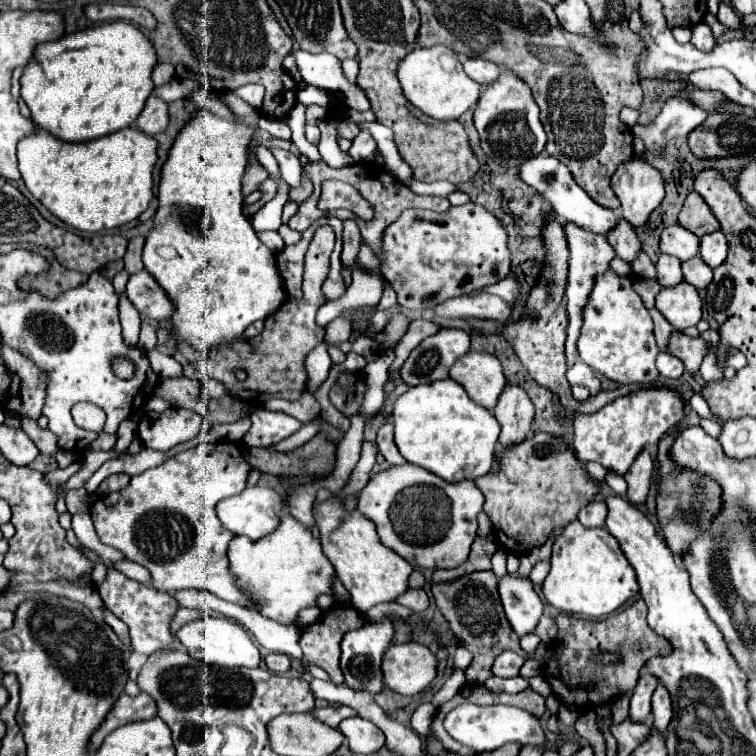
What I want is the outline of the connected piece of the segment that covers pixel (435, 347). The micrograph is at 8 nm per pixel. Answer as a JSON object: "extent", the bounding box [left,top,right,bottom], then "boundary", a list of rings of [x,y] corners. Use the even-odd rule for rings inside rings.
{"extent":[400,329,470,387],"boundary":[[[440,329],[412,349],[400,369],[400,379],[408,387],[448,379],[450,367],[470,349],[470,333],[464,329]]]}

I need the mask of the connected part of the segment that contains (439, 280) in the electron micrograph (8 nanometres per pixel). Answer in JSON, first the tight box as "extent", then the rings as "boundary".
{"extent":[378,203,512,309],"boundary":[[[466,203],[452,207],[452,211],[440,215],[434,211],[406,209],[386,231],[382,239],[384,251],[378,255],[382,259],[382,275],[388,279],[392,289],[398,293],[400,307],[406,309],[424,309],[436,307],[446,299],[472,293],[486,285],[498,283],[510,273],[512,253],[508,249],[508,233],[502,223],[484,207],[476,203]]]}

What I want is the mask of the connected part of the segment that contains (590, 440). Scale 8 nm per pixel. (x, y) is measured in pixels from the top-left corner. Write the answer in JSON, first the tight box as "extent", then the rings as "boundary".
{"extent":[574,385,684,475],"boundary":[[[666,385],[640,389],[618,397],[600,411],[580,413],[574,419],[574,451],[580,461],[598,461],[602,467],[624,475],[630,463],[646,445],[656,445],[664,431],[670,431],[684,419],[684,399],[676,389]]]}

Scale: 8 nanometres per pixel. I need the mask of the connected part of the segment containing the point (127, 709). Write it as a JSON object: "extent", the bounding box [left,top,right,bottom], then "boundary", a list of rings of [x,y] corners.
{"extent":[90,693,158,751],"boundary":[[[140,693],[134,699],[126,694],[122,694],[122,697],[116,703],[116,707],[112,707],[112,711],[108,713],[108,719],[102,723],[102,727],[98,729],[98,733],[92,737],[90,751],[96,751],[102,745],[102,739],[108,733],[112,733],[114,729],[118,729],[122,725],[128,725],[128,723],[152,719],[156,715],[158,715],[156,701],[148,693]]]}

